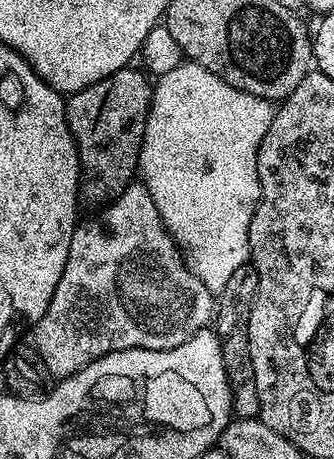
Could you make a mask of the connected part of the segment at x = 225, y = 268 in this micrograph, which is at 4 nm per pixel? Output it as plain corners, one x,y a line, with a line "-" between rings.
191,60
161,74
154,85
154,98
150,101
150,114
138,156
140,181
152,195
160,219
174,236
186,264
215,295
228,287
232,271
247,264
250,255
248,227
262,190
258,182
258,152
264,135
268,135
268,127
272,127
275,112
271,102
232,87

